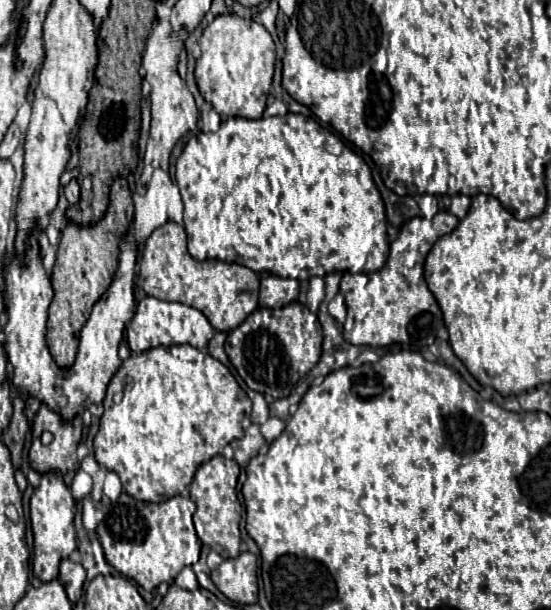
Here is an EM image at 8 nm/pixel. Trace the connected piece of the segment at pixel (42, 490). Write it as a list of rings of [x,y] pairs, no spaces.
[[[57,471],[41,475],[41,483],[31,497],[31,529],[33,529],[33,573],[41,581],[51,581],[59,575],[61,559],[69,557],[77,547],[73,527],[75,499]]]

